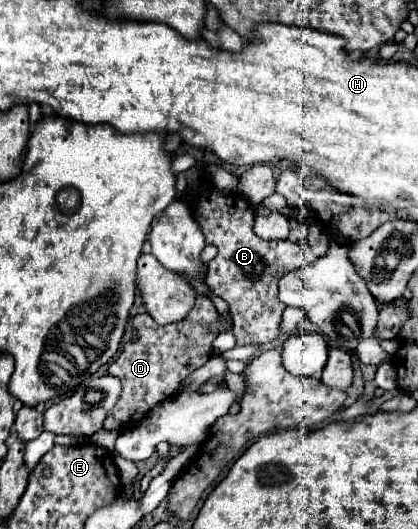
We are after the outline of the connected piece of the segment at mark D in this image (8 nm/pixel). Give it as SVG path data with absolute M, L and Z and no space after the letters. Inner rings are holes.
M197 297L189 315L179 323L159 327L147 313L133 317L135 335L129 343L123 345L123 353L119 353L119 357L107 369L107 375L113 375L121 381L123 391L105 419L105 429L121 431L123 427L137 425L137 421L143 421L155 405L175 395L175 391L179 391L181 387L181 381L189 373L209 361L209 357L213 355L211 343L215 335L207 333L207 327L215 317L217 309L207 297Z

